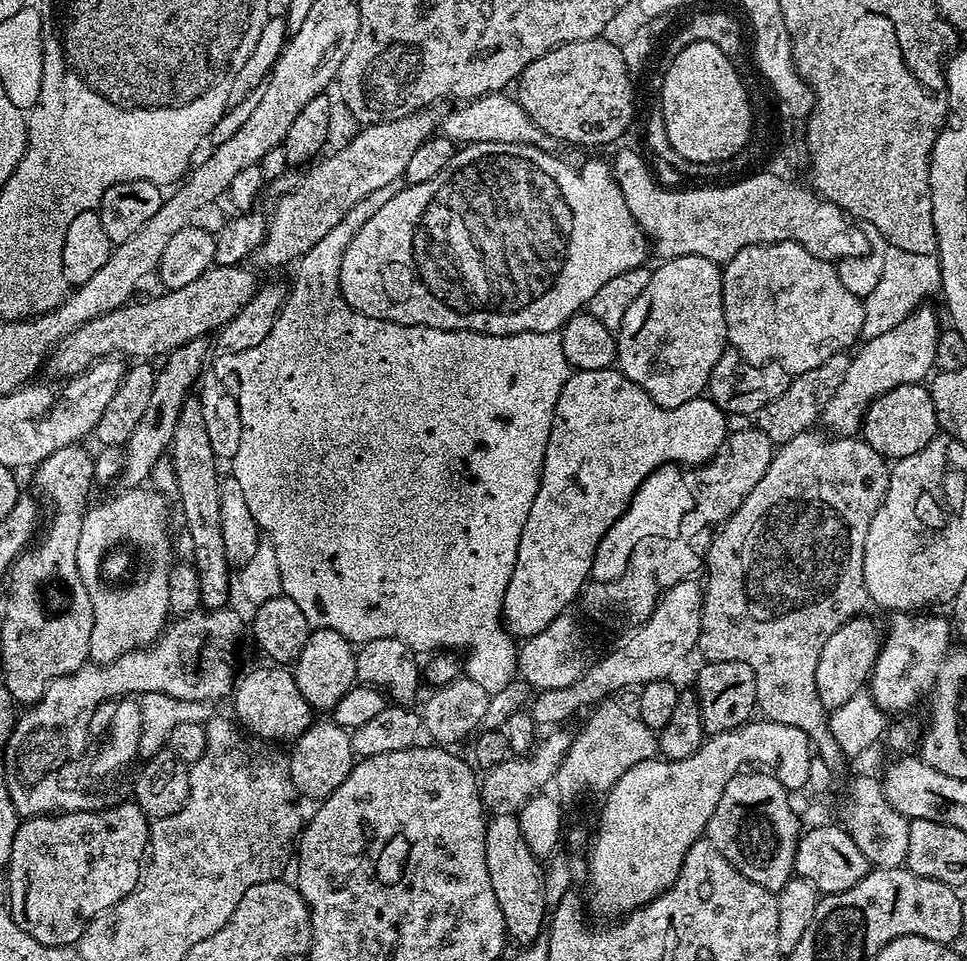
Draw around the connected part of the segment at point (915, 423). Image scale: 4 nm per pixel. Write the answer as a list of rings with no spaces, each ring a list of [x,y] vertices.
[[[923,383],[903,384],[872,401],[864,416],[862,438],[885,460],[895,462],[918,454],[935,438],[939,427],[931,391]]]

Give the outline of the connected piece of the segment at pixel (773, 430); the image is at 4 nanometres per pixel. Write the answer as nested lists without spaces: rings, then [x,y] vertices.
[[[839,352],[826,358],[826,362],[822,362],[822,366],[814,366],[814,370],[806,370],[793,375],[789,379],[786,390],[782,390],[782,395],[774,398],[774,402],[762,406],[762,410],[756,413],[755,427],[761,428],[776,446],[784,444],[798,434],[809,431],[815,425],[812,423],[815,420],[817,423],[823,417],[826,402],[830,402],[830,398],[834,398],[834,390],[838,390],[838,386],[842,386],[842,378],[846,378],[849,359],[848,352]]]

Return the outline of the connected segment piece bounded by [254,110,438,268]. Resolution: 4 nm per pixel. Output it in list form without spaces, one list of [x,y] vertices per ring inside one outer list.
[[[425,110],[406,118],[361,127],[361,132],[345,148],[332,153],[329,151],[313,163],[307,169],[308,177],[297,188],[295,185],[277,199],[280,201],[276,209],[272,216],[270,212],[267,217],[268,232],[260,249],[256,251],[255,263],[260,263],[264,268],[276,268],[279,264],[291,265],[304,256],[310,246],[317,244],[333,226],[338,226],[338,221],[346,215],[350,206],[362,202],[362,198],[366,198],[366,194],[373,190],[401,179],[414,150],[418,150],[418,146],[422,146],[422,142],[429,140],[437,131],[438,116],[436,120],[434,113]]]

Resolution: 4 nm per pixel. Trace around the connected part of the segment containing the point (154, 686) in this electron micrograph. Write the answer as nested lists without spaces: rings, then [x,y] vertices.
[[[232,606],[177,615],[154,643],[122,654],[109,664],[86,662],[76,672],[50,682],[43,698],[17,715],[2,754],[6,790],[21,817],[43,816],[40,808],[24,808],[20,796],[28,796],[28,788],[32,788],[44,772],[55,774],[64,756],[76,756],[81,752],[85,727],[90,725],[92,712],[113,698],[144,692],[165,692],[178,700],[205,702],[227,697],[238,676],[232,669],[232,659],[243,632],[245,635],[245,621],[244,624],[240,621]]]

